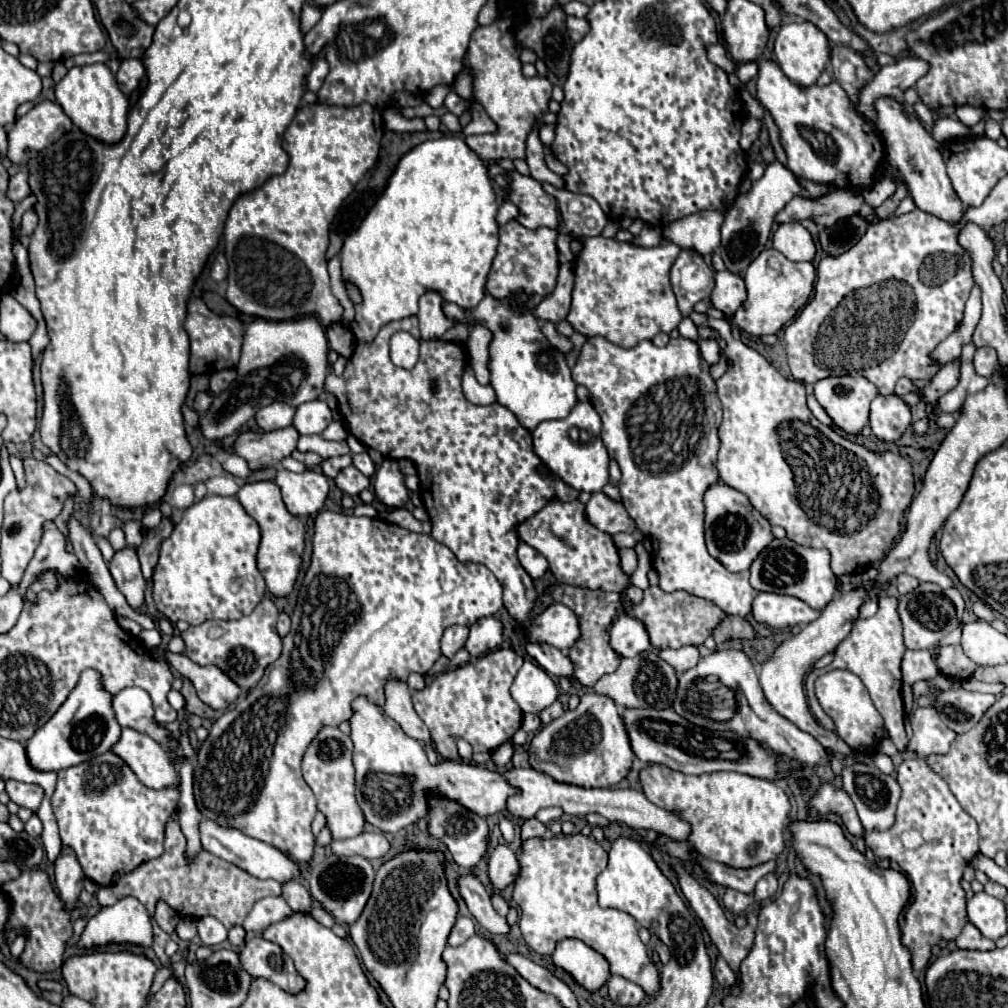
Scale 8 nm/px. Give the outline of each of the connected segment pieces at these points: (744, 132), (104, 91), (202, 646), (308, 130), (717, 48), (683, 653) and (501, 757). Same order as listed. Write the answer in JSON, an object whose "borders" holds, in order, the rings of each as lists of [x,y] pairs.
{"borders":[[[[749,117],[749,119],[743,123],[743,127],[741,127],[741,147],[743,147],[745,151],[749,151],[751,145],[755,143],[755,139],[759,137],[761,125],[763,125],[763,123],[761,123],[759,119],[753,119],[753,117]]],[[[95,63],[69,69],[69,73],[55,87],[55,99],[63,107],[65,115],[69,115],[69,119],[85,131],[85,135],[93,135],[93,139],[101,139],[101,143],[119,143],[125,137],[129,103],[119,91],[107,65]]],[[[263,599],[255,611],[237,621],[205,621],[197,627],[189,627],[181,633],[185,641],[185,655],[197,665],[221,667],[241,689],[253,689],[261,679],[265,667],[279,659],[281,637],[277,635],[277,607],[271,599]]],[[[369,103],[349,109],[305,105],[283,135],[283,149],[289,155],[287,171],[267,179],[259,189],[241,195],[229,211],[223,235],[225,255],[229,261],[225,297],[237,311],[249,317],[291,321],[315,315],[323,327],[343,323],[343,307],[331,293],[325,251],[329,245],[329,225],[337,209],[377,159],[379,135],[375,129],[375,107]]],[[[711,45],[709,49],[707,49],[707,55],[709,55],[709,61],[713,63],[713,65],[717,65],[717,67],[721,67],[725,73],[729,73],[729,75],[735,75],[737,73],[737,65],[735,65],[735,61],[729,57],[729,55],[725,55],[725,51],[723,51],[723,45]]],[[[685,645],[685,647],[679,647],[679,649],[661,649],[659,657],[665,659],[675,671],[683,673],[683,671],[687,671],[687,669],[697,665],[701,653],[693,645]]],[[[503,743],[497,751],[491,753],[491,759],[495,761],[495,765],[499,767],[505,767],[509,761],[511,761],[511,755],[513,755],[513,743]]]]}

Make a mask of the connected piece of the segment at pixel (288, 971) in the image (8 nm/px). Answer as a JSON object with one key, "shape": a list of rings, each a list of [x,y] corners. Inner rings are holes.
{"shape":[[[261,935],[249,939],[239,955],[243,969],[251,977],[265,977],[289,993],[297,993],[305,985],[305,981],[297,975],[293,963],[285,959],[281,947],[277,943],[269,943]]]}

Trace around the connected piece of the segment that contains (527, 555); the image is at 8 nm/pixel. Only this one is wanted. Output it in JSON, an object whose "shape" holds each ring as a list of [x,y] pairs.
{"shape":[[[519,543],[519,549],[517,549],[517,555],[519,555],[519,563],[523,565],[523,569],[533,577],[533,579],[539,579],[543,577],[543,573],[547,571],[547,559],[535,551],[533,547],[529,547],[527,543]]]}

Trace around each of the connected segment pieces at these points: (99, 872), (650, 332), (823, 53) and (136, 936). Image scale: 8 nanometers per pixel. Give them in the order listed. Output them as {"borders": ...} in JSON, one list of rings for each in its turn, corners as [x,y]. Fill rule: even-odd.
{"borders":[[[[113,751],[77,767],[61,769],[51,797],[63,847],[69,847],[77,855],[85,877],[101,887],[113,885],[121,875],[135,871],[141,863],[157,859],[163,853],[165,823],[175,813],[177,801],[177,789],[155,791],[145,787]]],[[[573,237],[583,243],[583,251],[575,259],[575,287],[571,293],[571,309],[567,321],[571,327],[585,335],[587,339],[593,335],[601,335],[609,339],[617,347],[635,347],[639,341],[653,339],[657,333],[671,333],[683,319],[677,299],[671,291],[669,269],[679,255],[679,247],[673,243],[661,243],[657,247],[635,247],[631,243],[619,243],[615,239],[605,237]]],[[[791,21],[791,23],[783,23],[779,27],[779,35],[775,39],[775,57],[777,57],[777,63],[779,63],[781,71],[793,83],[809,87],[809,85],[815,85],[817,77],[821,75],[821,71],[829,63],[831,45],[829,45],[829,39],[825,39],[825,35],[821,35],[821,31],[817,31],[817,27],[813,27],[813,23]]],[[[125,897],[117,901],[113,907],[103,907],[95,917],[89,919],[77,947],[81,949],[95,949],[105,945],[139,945],[139,947],[151,947],[153,943],[153,931],[151,931],[151,917],[147,915],[145,907],[135,897]]]]}

